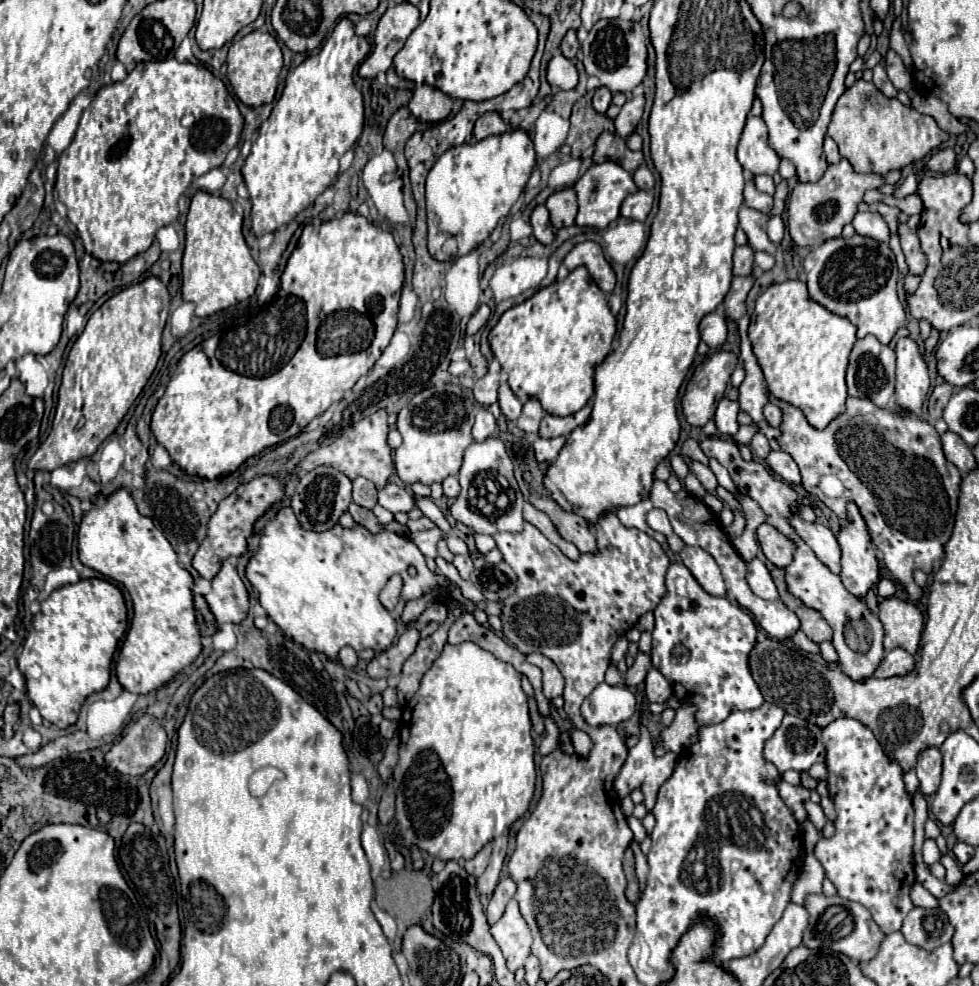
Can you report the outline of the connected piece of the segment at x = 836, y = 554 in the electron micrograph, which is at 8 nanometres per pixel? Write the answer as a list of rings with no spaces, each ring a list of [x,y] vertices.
[[[792,515],[790,523],[796,533],[806,541],[806,545],[816,553],[816,557],[824,561],[824,565],[828,565],[832,573],[840,573],[840,545],[836,543],[834,533],[826,525],[806,523],[798,515]]]

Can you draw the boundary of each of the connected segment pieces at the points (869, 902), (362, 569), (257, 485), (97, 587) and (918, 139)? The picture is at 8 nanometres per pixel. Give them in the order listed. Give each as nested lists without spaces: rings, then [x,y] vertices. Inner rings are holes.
[[[840,717],[824,727],[822,741],[826,747],[828,791],[836,807],[834,825],[836,833],[830,839],[820,839],[816,845],[816,857],[822,863],[826,877],[836,885],[838,895],[864,905],[878,927],[890,935],[900,931],[902,919],[914,909],[910,889],[916,881],[912,869],[912,845],[914,845],[914,809],[902,781],[902,769],[896,761],[886,757],[872,731],[856,719]]]
[[[282,507],[260,533],[260,547],[246,565],[246,579],[260,595],[260,605],[268,617],[296,643],[308,651],[324,653],[336,661],[338,651],[350,645],[356,653],[362,649],[384,651],[392,645],[398,629],[398,613],[408,601],[416,601],[434,589],[440,589],[448,599],[454,593],[452,583],[426,567],[420,549],[406,537],[382,529],[372,535],[364,525],[352,529],[336,523],[324,533],[300,529],[292,507]],[[408,565],[414,565],[418,575],[408,575]],[[390,575],[400,575],[404,581],[400,601],[394,611],[386,611],[378,599]]]
[[[260,477],[250,483],[240,485],[232,495],[228,495],[224,501],[220,501],[216,513],[210,517],[208,523],[208,535],[202,541],[200,549],[196,551],[192,559],[192,567],[200,573],[204,579],[212,579],[226,557],[240,557],[246,551],[246,537],[252,533],[254,521],[278,499],[284,497],[284,485],[278,483],[274,477]]]
[[[94,577],[94,579],[82,579],[82,581],[78,581],[78,583],[72,583],[72,585],[64,585],[64,587],[60,587],[60,589],[54,589],[54,591],[50,593],[50,597],[40,603],[40,613],[34,615],[34,631],[30,631],[28,637],[26,637],[26,641],[24,641],[24,649],[22,649],[20,657],[18,657],[18,667],[20,667],[20,671],[26,675],[26,689],[28,689],[28,695],[30,695],[30,699],[32,699],[32,703],[38,707],[40,715],[42,715],[46,721],[50,721],[50,723],[54,723],[56,727],[62,727],[62,729],[68,727],[68,725],[72,725],[72,723],[76,721],[78,711],[80,711],[82,703],[86,701],[86,697],[92,695],[92,693],[96,693],[96,691],[102,691],[102,689],[108,685],[112,657],[114,657],[118,639],[120,639],[120,637],[124,635],[124,631],[126,631],[126,625],[128,625],[128,609],[126,609],[124,597],[122,597],[120,589],[118,589],[114,583],[106,581],[106,579]]]
[[[858,79],[842,93],[834,107],[828,135],[836,141],[840,155],[850,161],[856,173],[874,175],[886,175],[894,169],[912,165],[948,141],[948,133],[944,133],[932,117],[902,105],[898,99],[884,97],[874,83],[866,83],[864,79]]]

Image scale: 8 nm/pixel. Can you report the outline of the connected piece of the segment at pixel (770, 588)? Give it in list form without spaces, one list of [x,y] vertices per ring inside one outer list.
[[[752,559],[746,563],[748,567],[748,573],[746,573],[746,581],[752,589],[752,593],[756,593],[760,599],[778,599],[778,591],[776,591],[776,585],[770,577],[770,571],[768,567],[760,561],[760,559]]]

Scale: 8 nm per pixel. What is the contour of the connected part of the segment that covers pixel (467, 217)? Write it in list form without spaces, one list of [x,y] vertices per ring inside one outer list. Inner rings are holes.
[[[508,131],[492,135],[474,145],[458,145],[448,149],[426,177],[426,211],[428,211],[428,249],[436,261],[444,261],[442,245],[448,237],[470,235],[472,241],[482,245],[490,239],[492,231],[506,217],[512,205],[520,199],[536,153],[530,137],[524,131]]]

